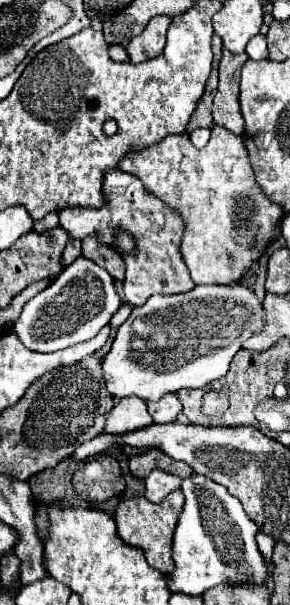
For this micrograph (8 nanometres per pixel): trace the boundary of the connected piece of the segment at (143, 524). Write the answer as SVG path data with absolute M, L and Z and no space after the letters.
M174 491L162 503L158 503L158 505L150 503L146 497L122 499L118 503L118 507L116 507L116 513L114 513L114 521L116 521L118 535L122 537L122 541L126 545L130 545L130 547L140 547L144 551L146 561L150 563L150 567L154 567L162 575L168 575L174 569L170 543L172 543L174 527L178 523L178 515L182 511L182 503L184 503L182 491Z

